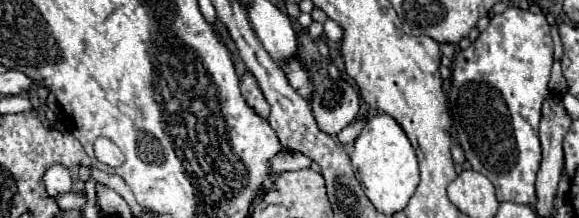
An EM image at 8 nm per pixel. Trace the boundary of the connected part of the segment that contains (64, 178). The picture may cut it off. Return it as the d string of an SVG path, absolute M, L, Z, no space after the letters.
M54 165L46 171L44 175L44 185L46 185L46 191L52 199L56 199L58 195L62 193L68 193L70 187L72 187L72 181L70 181L70 171L62 165Z

